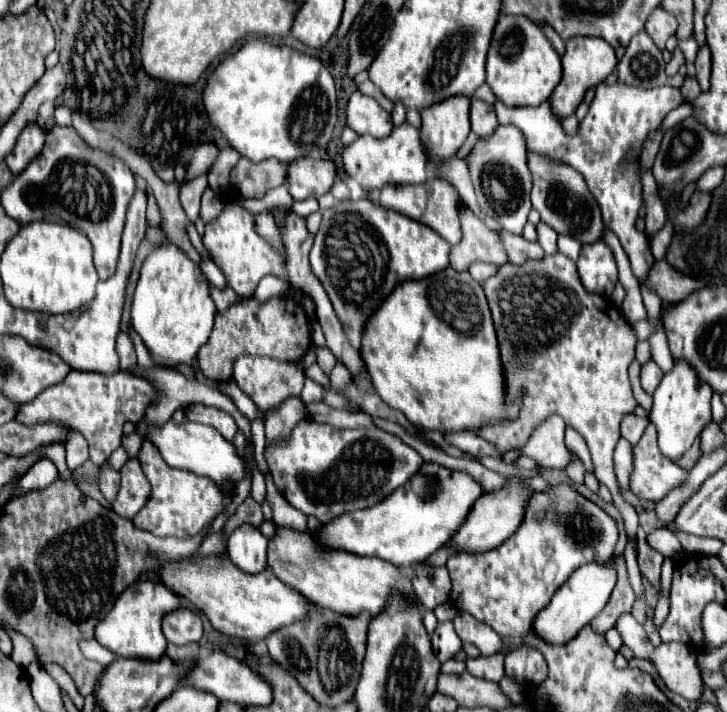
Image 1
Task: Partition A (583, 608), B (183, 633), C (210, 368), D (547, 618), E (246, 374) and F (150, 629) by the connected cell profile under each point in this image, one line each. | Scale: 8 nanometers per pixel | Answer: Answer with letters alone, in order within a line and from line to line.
A D
B
C
E
F

